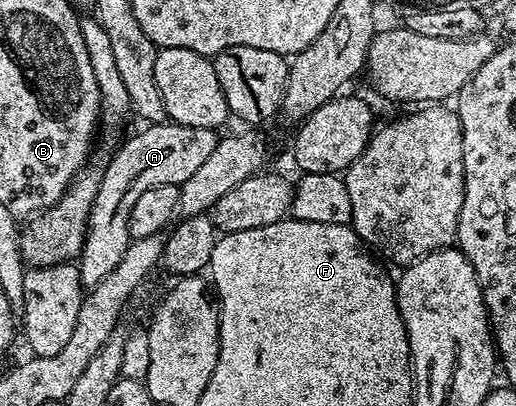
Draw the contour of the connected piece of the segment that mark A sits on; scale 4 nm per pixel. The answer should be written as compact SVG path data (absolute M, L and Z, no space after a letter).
M163 121L143 126L143 131L135 133L131 139L121 140L118 152L101 168L102 180L93 209L90 211L90 224L86 227L86 241L77 260L78 272L82 275L83 288L89 289L100 285L116 265L131 243L128 217L136 197L144 189L156 185L181 185L204 165L212 149L216 149L220 138L215 129L196 129L196 125L180 125Z

